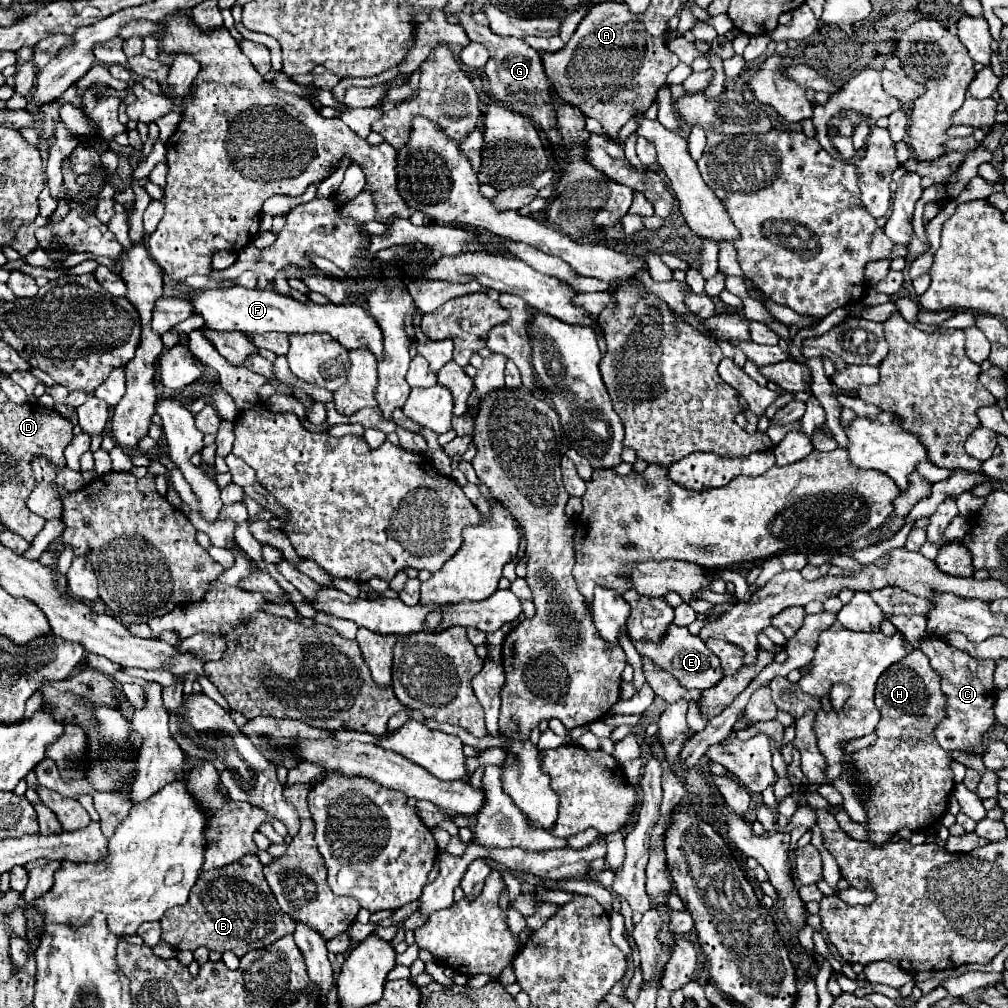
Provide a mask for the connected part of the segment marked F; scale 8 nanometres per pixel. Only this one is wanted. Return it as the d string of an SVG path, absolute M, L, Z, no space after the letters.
M241 286L221 288L221 290L197 290L193 298L195 314L205 318L205 324L213 330L239 330L243 334L265 334L265 332L325 332L347 350L369 348L381 362L383 336L377 328L377 320L369 316L367 310L355 304L315 304L311 300L299 302L289 296L281 296L275 290L247 290Z

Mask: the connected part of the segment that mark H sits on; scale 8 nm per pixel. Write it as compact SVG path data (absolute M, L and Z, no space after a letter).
M913 650L879 676L875 688L875 704L881 714L881 720L875 728L877 740L869 748L853 752L849 756L849 762L853 766L855 782L863 786L861 792L871 794L867 800L863 800L863 808L867 814L865 830L869 832L867 840L881 846L887 844L903 828L909 828L911 832L927 832L929 828L937 826L947 812L947 802L953 794L955 780L953 770L949 768L951 758L933 736L933 726L937 726L945 718L945 696L941 692L941 676L931 668L929 658L921 650Z

